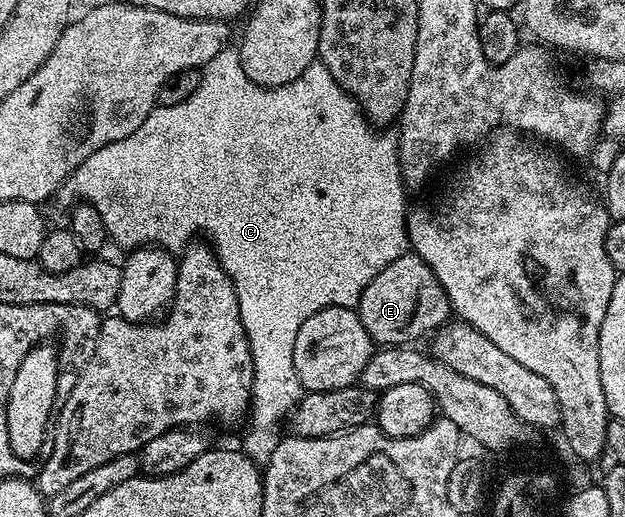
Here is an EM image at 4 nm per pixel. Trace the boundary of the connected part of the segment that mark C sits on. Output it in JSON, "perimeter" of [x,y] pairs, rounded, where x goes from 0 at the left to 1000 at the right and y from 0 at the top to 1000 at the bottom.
{"perimeter":[[[363,89],[350,104],[344,104],[344,112],[338,112],[338,120],[331,120],[326,132],[322,133],[322,157],[318,159],[318,174],[312,174],[312,182],[306,182],[306,190],[299,190],[299,197],[286,197],[286,205],[253,205],[242,213],[242,221],[235,221],[235,228],[229,236],[229,244],[222,244],[222,251],[216,251],[216,259],[210,259],[203,267],[197,267],[190,275],[178,275],[171,282],[165,282],[158,290],[152,290],[128,321],[120,327],[115,340],[107,350],[107,366],[117,379],[130,379],[141,393],[149,397],[152,408],[158,414],[158,422],[165,429],[173,462],[181,464],[190,478],[198,484],[211,484],[214,480],[229,480],[234,474],[261,478],[269,484],[290,484],[298,478],[310,460],[323,449],[326,462],[338,474],[341,489],[347,493],[347,505],[357,515],[357,522],[370,538],[370,545],[376,553],[376,569],[382,576],[382,607],[389,623],[389,638],[395,646],[395,662],[402,673],[402,700],[405,702],[405,772],[398,783],[395,799],[395,814],[398,812],[398,838],[392,843],[392,861],[389,872],[392,880],[400,882],[414,901],[424,899],[434,886],[434,878],[440,870],[446,838],[443,826],[448,820],[458,818],[459,807],[467,799],[469,787],[482,776],[485,752],[475,718],[472,716],[472,646],[478,646],[478,631],[485,631],[485,623],[491,623],[491,615],[498,615],[498,607],[504,607],[518,596],[563,596],[570,598],[576,584],[576,573],[581,561],[587,559],[589,547],[616,515],[621,515],[640,493],[653,489],[654,478],[654,443],[651,439],[651,393],[648,395],[648,371],[651,373],[651,358],[642,346],[642,315],[638,313],[638,298],[635,296],[635,267],[634,261],[622,251],[605,251],[598,242],[592,240],[584,219],[579,217],[576,205],[570,201],[549,174],[549,166],[542,166],[542,159],[536,159],[536,151],[530,151],[530,143],[512,120],[502,120],[498,128],[491,128],[491,135],[485,135],[485,143],[478,151],[472,151],[472,159],[459,159],[453,166],[440,166],[438,170],[422,170],[408,159],[402,159],[402,151],[395,151],[395,143],[389,143],[389,120],[386,118],[384,99],[378,91]]]}

